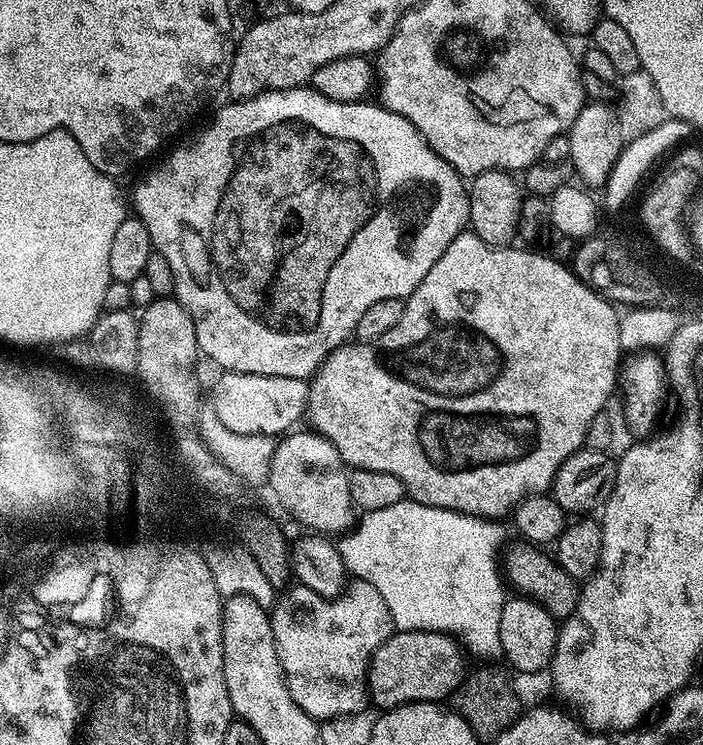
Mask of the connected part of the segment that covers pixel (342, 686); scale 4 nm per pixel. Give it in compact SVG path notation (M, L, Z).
M353 579L339 596L331 598L314 594L314 590L303 586L289 587L270 609L272 633L276 653L290 690L290 698L298 702L301 713L316 722L330 721L337 717L352 716L367 709L368 665L372 653L377 652L394 635L390 610L382 602L382 594L364 580Z

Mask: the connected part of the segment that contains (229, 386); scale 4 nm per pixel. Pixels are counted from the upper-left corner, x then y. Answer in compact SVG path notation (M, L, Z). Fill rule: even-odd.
M224 372L212 392L211 415L230 431L242 435L279 437L299 420L303 421L308 407L308 380L293 376L267 376L245 372Z

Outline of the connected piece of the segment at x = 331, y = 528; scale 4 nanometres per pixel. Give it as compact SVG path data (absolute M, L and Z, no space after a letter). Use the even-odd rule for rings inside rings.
M300 430L289 431L287 435L285 435L283 439L281 439L276 445L273 456L273 464L270 466L270 474L268 478L270 489L272 488L273 494L276 495L278 499L280 499L281 506L284 507L285 510L288 511L289 514L292 515L298 523L305 524L305 526L308 527L305 529L311 530L316 534L333 534L332 532L336 532L335 534L347 533L354 524L354 515L352 516L352 512L354 513L354 505L352 503L352 499L350 498L350 486L348 485L349 469L346 467L344 459L340 457L338 450L334 447L334 445L331 444L329 440L325 439L324 436L320 435L319 432L315 430L307 430L308 432L296 431Z

